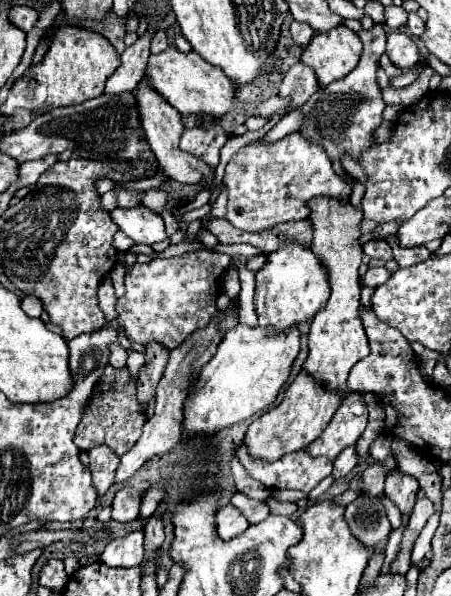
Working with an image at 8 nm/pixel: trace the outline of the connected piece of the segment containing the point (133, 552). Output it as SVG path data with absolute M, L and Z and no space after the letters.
M142 531L130 532L124 538L114 538L108 542L100 554L100 562L112 568L138 566L144 558L144 534Z

